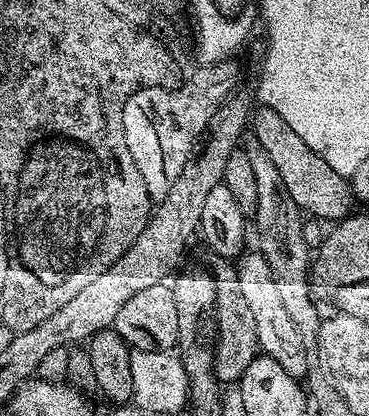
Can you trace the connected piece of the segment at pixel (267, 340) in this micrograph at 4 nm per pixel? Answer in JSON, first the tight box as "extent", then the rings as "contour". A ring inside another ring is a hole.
{"extent":[235,251,310,379],"contour":[[[245,251],[241,253],[235,268],[243,299],[247,299],[247,304],[251,306],[251,316],[255,318],[255,335],[260,352],[275,359],[275,363],[279,363],[279,367],[283,367],[287,375],[298,379],[304,378],[310,372],[309,357],[305,354],[307,346],[295,325],[291,323],[291,315],[287,315],[283,299],[279,296],[279,287],[275,287],[271,267],[267,267],[267,259],[263,259],[263,255],[256,251]]]}

